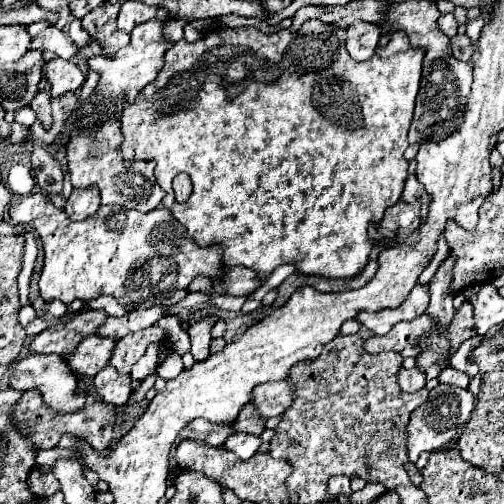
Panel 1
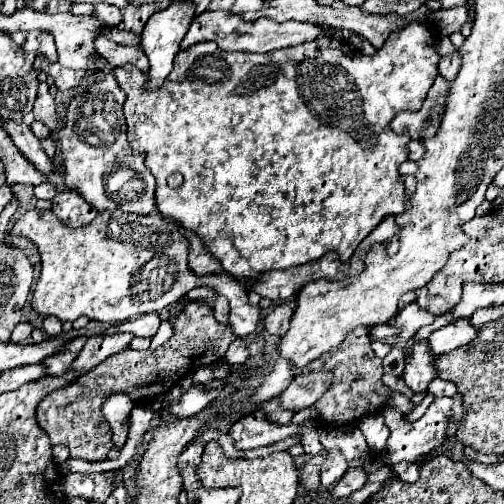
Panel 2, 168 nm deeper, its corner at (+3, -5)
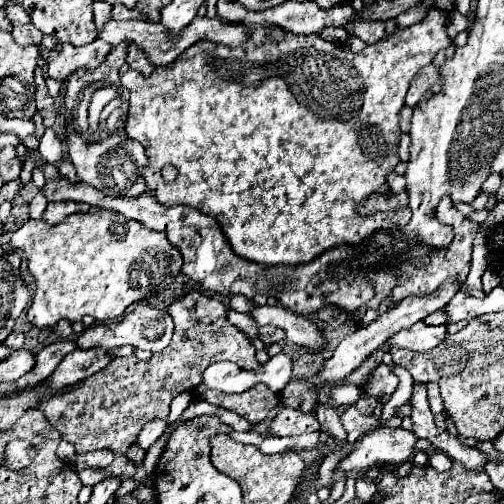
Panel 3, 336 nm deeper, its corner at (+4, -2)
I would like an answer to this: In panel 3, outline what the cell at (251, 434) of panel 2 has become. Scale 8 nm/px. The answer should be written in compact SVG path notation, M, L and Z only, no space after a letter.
M281 407L279 415L271 421L271 435L303 435L309 431L319 431L319 423L315 417L315 411L311 413L303 413L297 409L289 409L289 407Z

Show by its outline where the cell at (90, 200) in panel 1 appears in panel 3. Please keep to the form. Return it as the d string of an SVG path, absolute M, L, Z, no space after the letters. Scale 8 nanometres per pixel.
M61 201L61 203L49 203L45 213L43 213L43 221L47 221L49 225L57 225L61 223L65 217L73 215L81 211L81 205L79 203L73 203L73 201Z

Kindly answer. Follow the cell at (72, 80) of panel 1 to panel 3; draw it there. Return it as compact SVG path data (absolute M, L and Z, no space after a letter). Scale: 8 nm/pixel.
M97 39L93 45L73 47L69 43L57 43L53 49L45 49L43 57L49 63L49 77L57 81L65 81L77 69L95 69L109 55L109 43L101 43Z

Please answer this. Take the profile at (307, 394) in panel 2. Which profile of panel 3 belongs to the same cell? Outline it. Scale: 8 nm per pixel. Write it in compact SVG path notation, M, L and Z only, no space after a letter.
M447 279L437 291L433 291L433 293L429 293L429 295L409 295L409 297L405 297L397 307L385 311L385 313L383 313L377 321L373 321L371 325L353 331L349 337L345 337L345 339L339 343L339 347L337 347L335 353L333 353L333 357L325 361L321 373L317 375L317 383L323 383L323 381L339 383L339 381L343 381L351 371L355 371L355 369L363 363L363 359L367 359L375 349L379 349L393 333L397 333L397 331L401 331L401 329L407 329L407 327L411 327L411 325L417 323L417 321L423 321L427 315L431 315L431 313L437 311L437 309L443 309L443 307L449 303L449 299L451 299L459 289L461 289L461 283L457 283L457 279Z

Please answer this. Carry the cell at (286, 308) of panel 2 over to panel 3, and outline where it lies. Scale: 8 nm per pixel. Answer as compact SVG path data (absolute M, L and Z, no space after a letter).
M265 325L265 327L259 327L259 339L265 343L265 345L273 345L273 343L281 343L285 341L285 331L273 327L273 325Z

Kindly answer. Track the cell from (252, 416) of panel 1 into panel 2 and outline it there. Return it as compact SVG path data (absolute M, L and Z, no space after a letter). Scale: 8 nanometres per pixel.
M270 400L270 402L264 402L260 406L260 410L266 414L266 418L272 422L272 424L288 424L290 418L294 416L294 412L290 410L282 410L278 400Z

